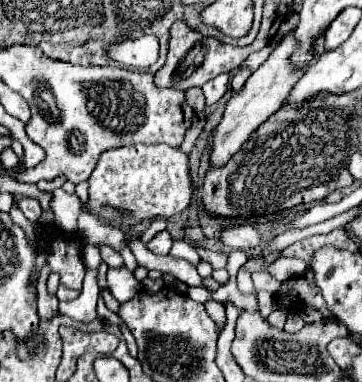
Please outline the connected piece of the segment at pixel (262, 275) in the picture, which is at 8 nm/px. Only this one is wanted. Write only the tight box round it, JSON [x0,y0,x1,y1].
[251,272,279,292]

